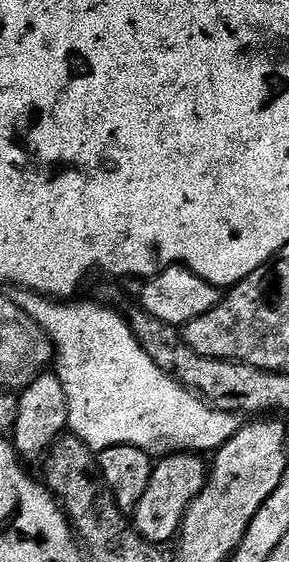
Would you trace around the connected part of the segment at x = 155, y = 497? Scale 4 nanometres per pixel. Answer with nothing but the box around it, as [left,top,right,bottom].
[133,452,209,544]

